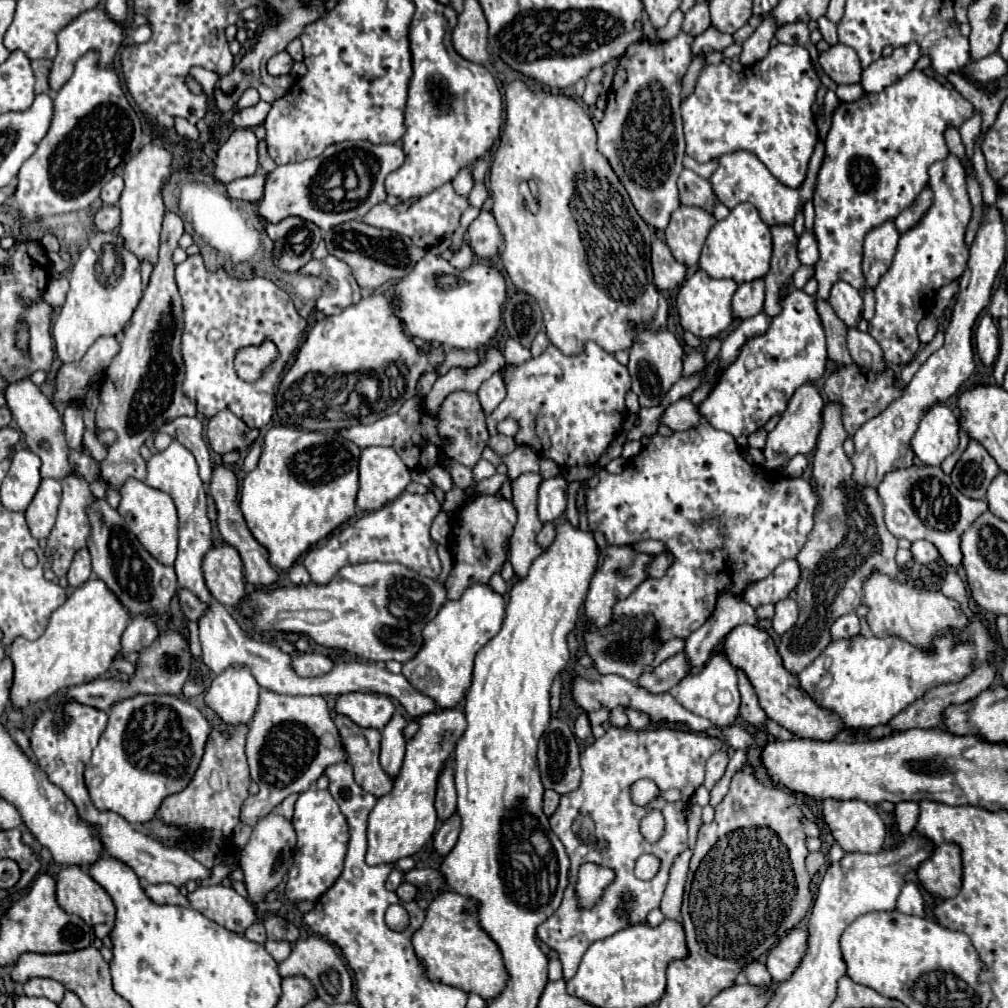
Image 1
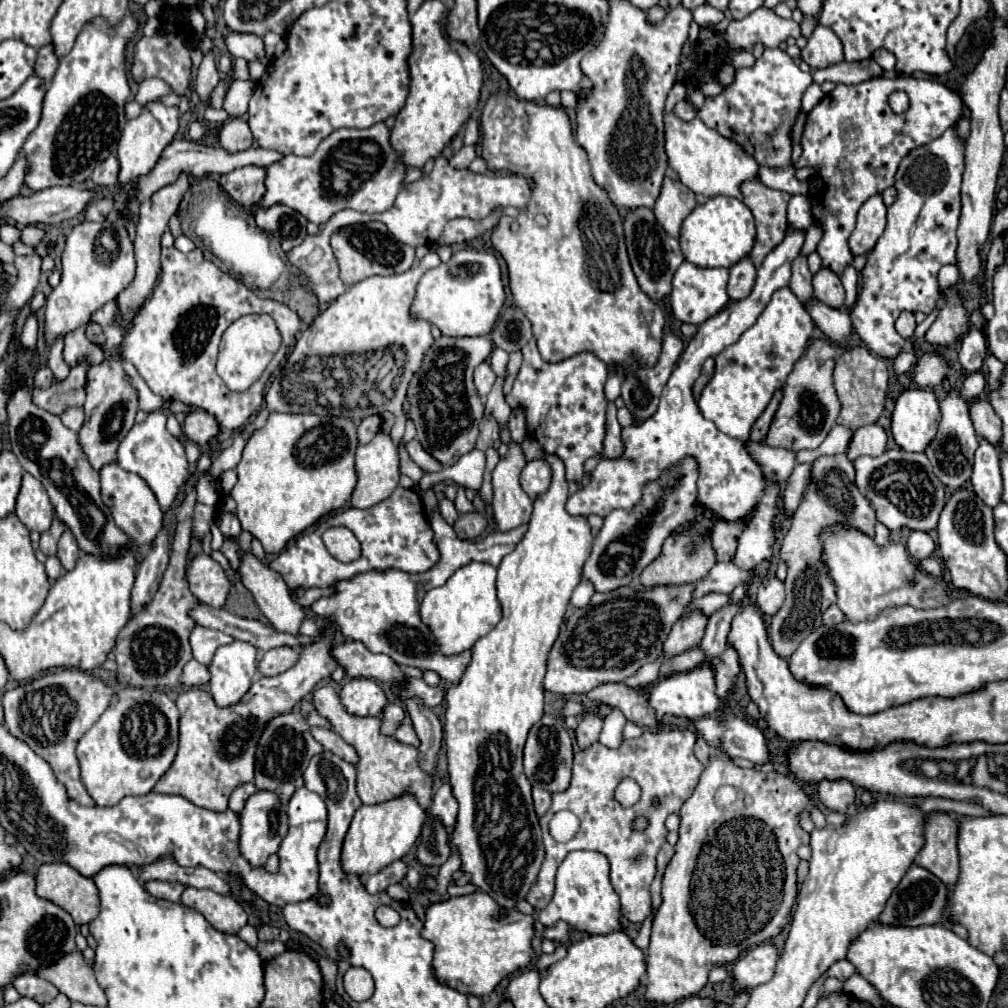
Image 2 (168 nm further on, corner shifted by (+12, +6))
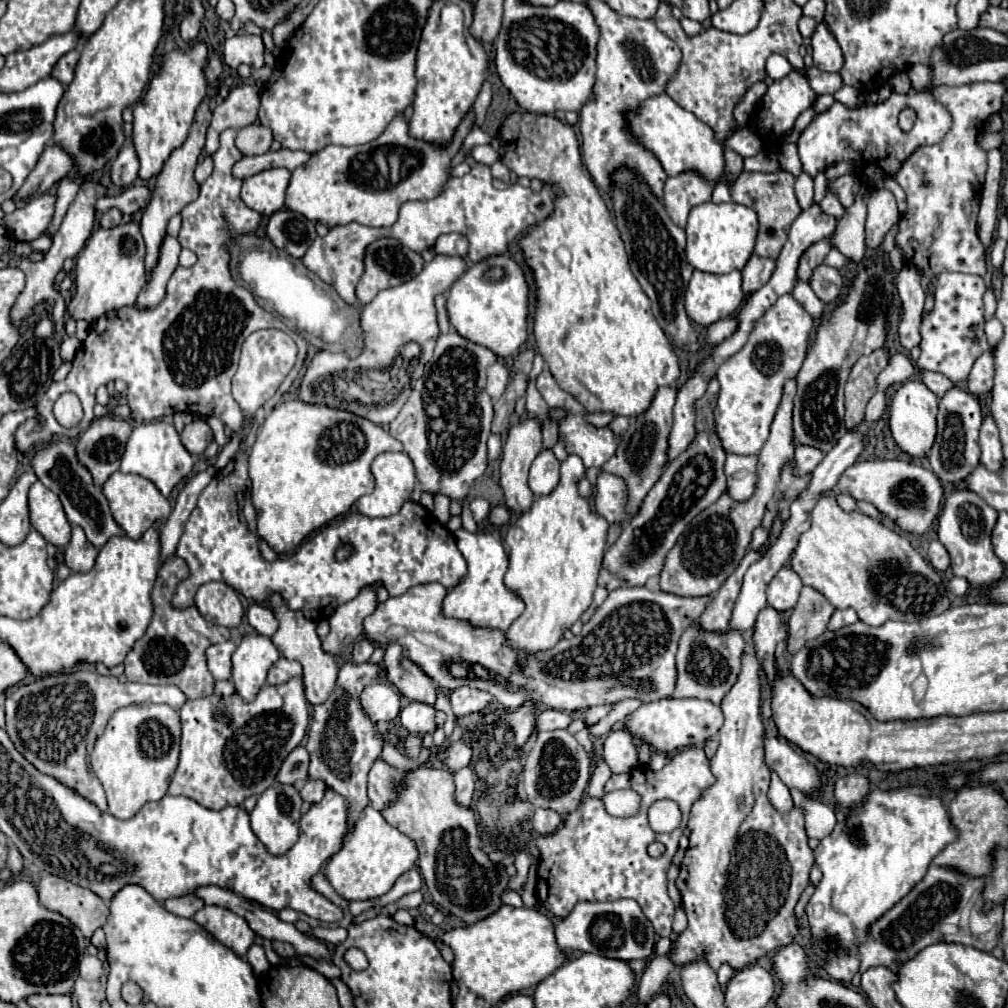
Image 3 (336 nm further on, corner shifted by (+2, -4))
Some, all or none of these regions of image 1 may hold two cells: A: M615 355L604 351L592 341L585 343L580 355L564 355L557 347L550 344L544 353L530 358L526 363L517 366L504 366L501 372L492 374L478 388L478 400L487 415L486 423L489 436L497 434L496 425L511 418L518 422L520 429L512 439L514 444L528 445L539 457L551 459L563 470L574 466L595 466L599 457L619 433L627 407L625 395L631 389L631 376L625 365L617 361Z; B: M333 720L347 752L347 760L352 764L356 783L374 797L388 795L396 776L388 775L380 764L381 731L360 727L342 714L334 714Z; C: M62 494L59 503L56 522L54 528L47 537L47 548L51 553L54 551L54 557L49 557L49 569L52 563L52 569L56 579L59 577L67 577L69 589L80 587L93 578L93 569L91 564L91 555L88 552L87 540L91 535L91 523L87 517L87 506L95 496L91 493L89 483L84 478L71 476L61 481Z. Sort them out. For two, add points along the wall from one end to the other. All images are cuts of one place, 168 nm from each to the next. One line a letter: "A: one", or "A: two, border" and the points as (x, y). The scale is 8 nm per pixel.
A: two, border (501, 372), (500, 374), (505, 384), (505, 395), (487, 416)
B: one
C: two, border (86, 548), (80, 548), (73, 555), (66, 575)

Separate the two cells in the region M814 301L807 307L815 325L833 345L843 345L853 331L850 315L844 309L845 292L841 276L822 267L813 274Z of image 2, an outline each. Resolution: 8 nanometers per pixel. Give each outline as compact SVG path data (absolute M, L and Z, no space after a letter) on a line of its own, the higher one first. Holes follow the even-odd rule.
M822 267L813 274L812 284L816 300L834 309L844 309L845 292L841 276L836 275L830 268Z
M814 298L807 310L815 325L824 332L825 338L829 339L833 345L843 345L850 339L853 323L845 309L828 307Z

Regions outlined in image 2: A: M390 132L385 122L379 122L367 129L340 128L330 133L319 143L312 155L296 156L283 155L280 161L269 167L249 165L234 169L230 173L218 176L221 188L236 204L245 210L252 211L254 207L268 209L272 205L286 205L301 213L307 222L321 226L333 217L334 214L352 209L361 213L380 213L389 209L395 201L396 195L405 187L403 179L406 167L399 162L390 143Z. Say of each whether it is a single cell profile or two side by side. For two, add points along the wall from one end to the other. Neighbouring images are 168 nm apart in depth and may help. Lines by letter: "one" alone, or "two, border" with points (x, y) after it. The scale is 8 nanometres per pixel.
A: two, border (266, 168), (263, 181), (264, 192), (257, 201), (256, 206)

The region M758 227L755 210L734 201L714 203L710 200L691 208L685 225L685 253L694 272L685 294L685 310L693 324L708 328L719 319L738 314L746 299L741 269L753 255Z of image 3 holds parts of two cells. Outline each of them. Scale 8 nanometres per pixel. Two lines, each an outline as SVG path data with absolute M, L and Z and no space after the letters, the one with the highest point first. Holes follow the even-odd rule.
M712 200L691 208L687 216L685 253L694 270L723 274L734 269L741 270L753 255L758 234L758 216L751 207L728 201L714 203Z
M734 269L723 274L694 270L685 294L685 310L693 324L708 328L719 319L727 319L738 314L745 299L741 270Z

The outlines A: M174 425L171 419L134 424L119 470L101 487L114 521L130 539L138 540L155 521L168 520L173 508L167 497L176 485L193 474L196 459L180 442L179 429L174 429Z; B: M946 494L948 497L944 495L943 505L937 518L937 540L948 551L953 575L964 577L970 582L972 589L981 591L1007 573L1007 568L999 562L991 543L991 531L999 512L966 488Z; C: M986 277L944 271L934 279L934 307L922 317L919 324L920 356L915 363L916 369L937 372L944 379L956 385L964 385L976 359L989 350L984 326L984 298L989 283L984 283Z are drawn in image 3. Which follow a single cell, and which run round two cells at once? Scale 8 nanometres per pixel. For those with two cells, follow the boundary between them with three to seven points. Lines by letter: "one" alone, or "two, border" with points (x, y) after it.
A: two, border (119, 471), (144, 476), (167, 496)
B: one
C: one

